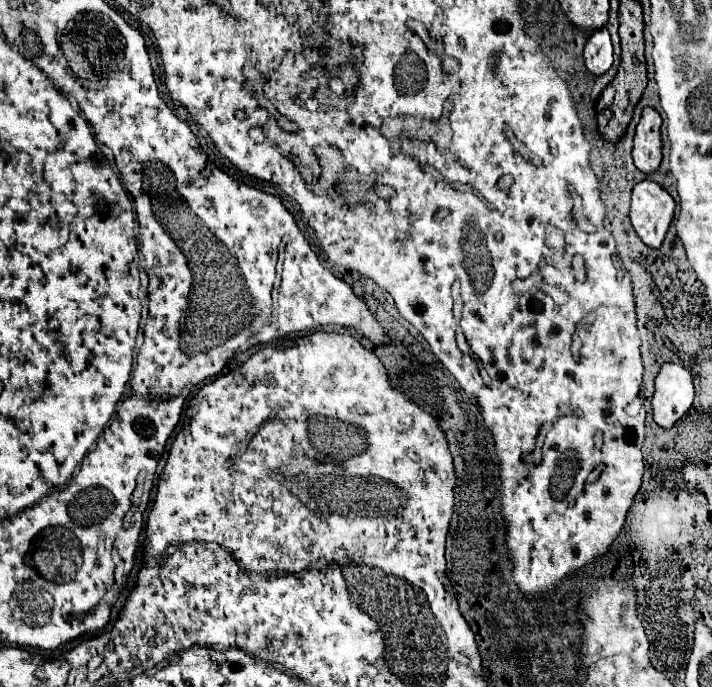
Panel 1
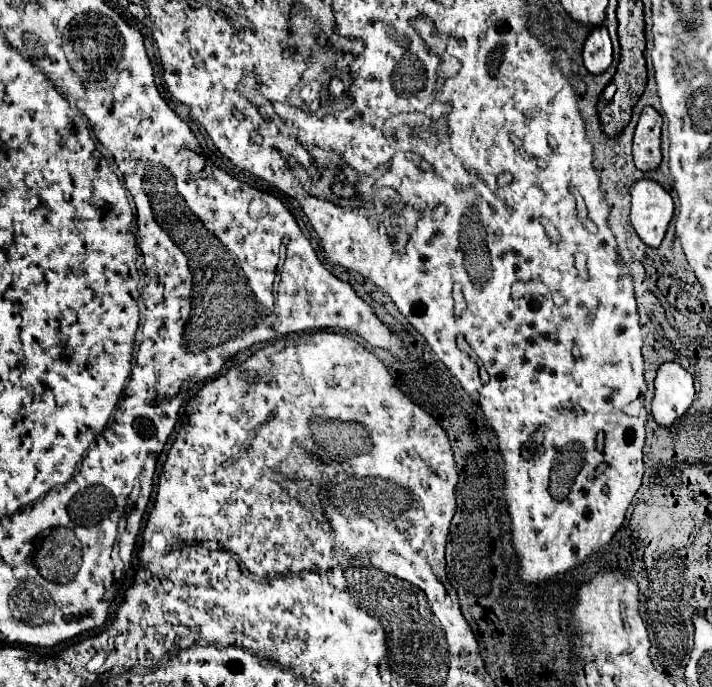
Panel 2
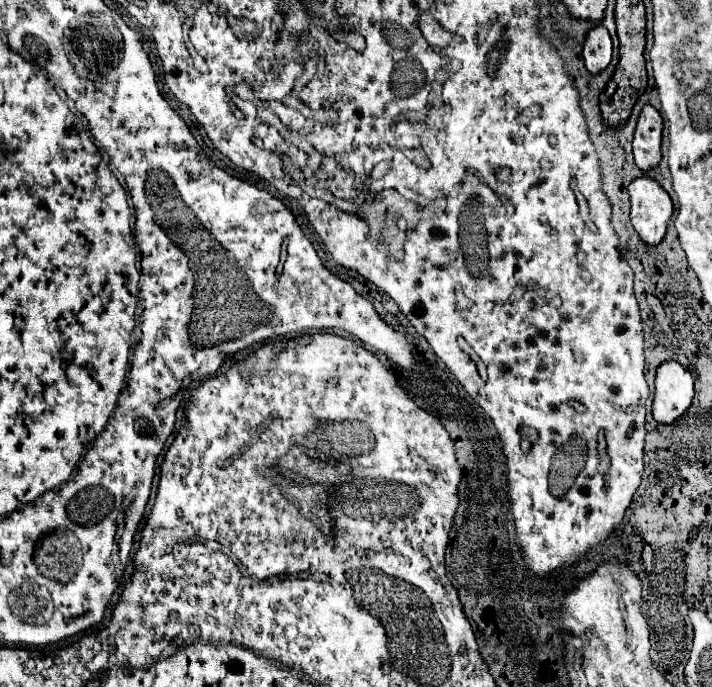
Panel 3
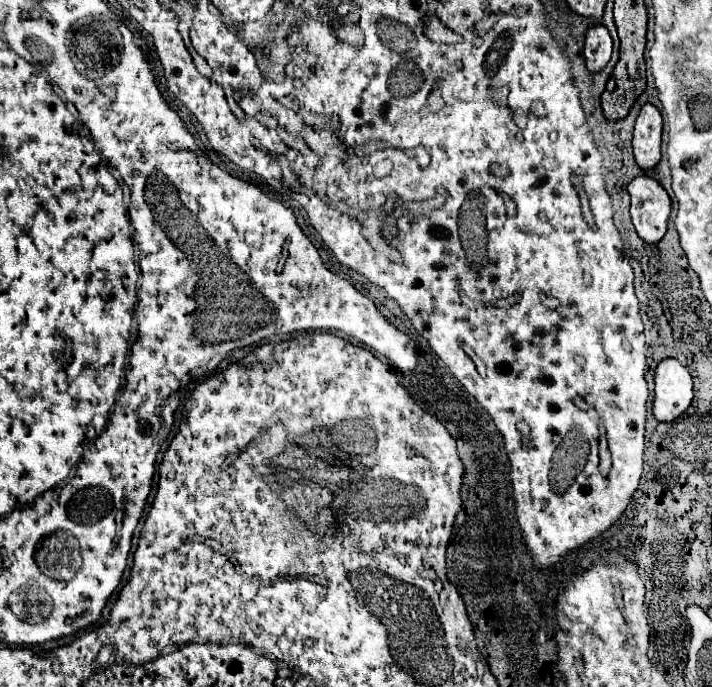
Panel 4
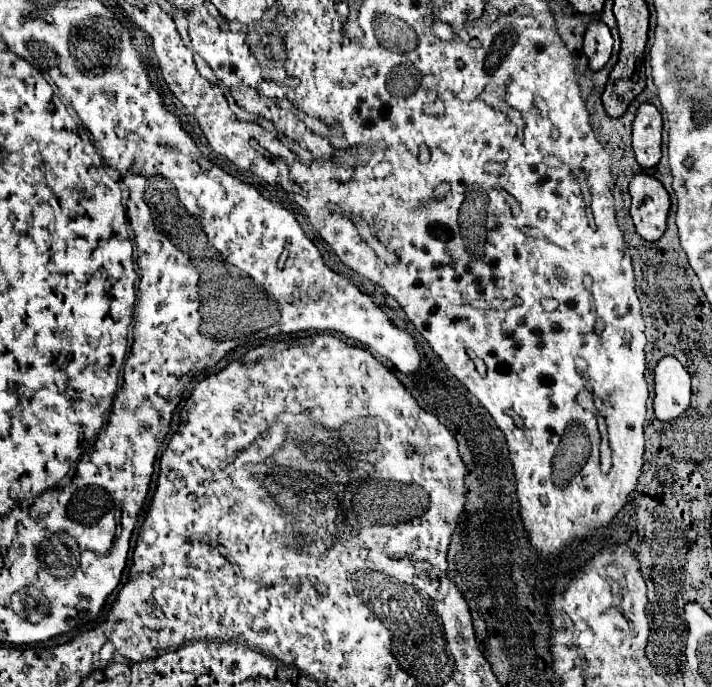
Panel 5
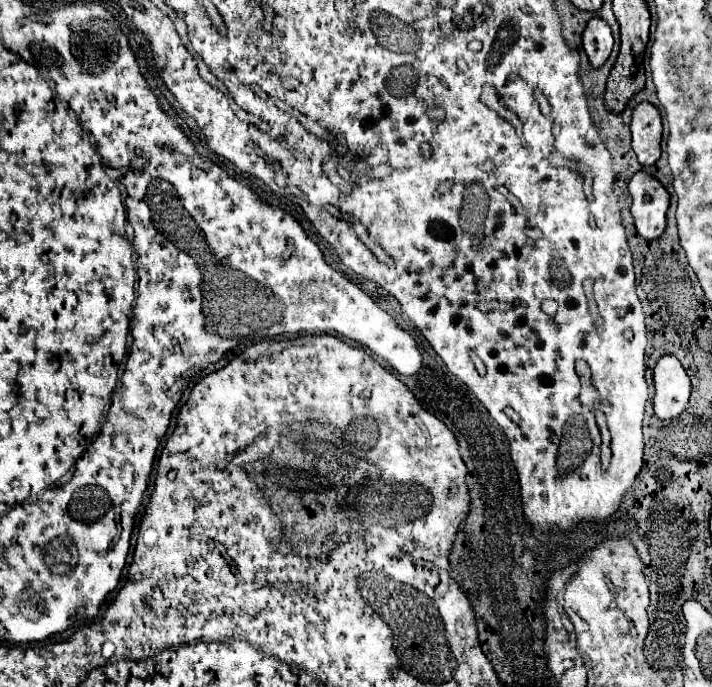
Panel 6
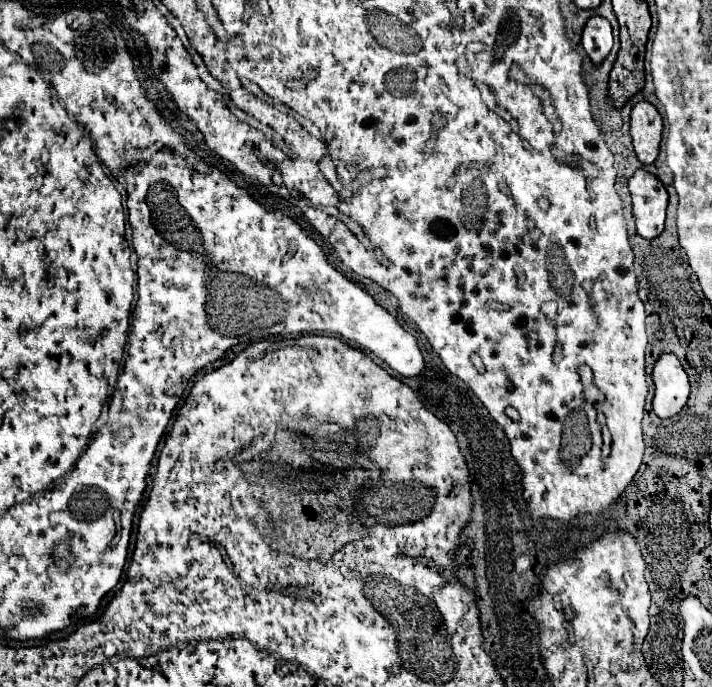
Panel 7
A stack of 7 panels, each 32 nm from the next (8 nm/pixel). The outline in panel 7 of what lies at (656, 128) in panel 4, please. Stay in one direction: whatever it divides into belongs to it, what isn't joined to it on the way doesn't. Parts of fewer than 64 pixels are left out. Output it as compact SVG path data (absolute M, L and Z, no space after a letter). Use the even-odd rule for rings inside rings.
M642 100L634 104L630 112L630 136L638 160L642 164L652 164L658 158L660 136L662 136L662 118L658 110Z

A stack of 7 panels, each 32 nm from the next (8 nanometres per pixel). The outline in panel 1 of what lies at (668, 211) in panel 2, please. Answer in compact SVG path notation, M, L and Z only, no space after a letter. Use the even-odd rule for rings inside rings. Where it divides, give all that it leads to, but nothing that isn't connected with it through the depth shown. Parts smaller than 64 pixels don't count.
M642 180L632 188L630 220L636 234L650 248L660 248L674 218L672 196L656 182Z

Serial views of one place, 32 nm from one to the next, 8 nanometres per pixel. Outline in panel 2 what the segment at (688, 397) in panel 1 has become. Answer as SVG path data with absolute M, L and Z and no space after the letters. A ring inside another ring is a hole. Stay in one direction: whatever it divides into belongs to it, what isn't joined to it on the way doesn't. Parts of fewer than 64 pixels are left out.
M664 362L656 376L652 416L660 426L672 426L692 404L694 380L678 362Z

